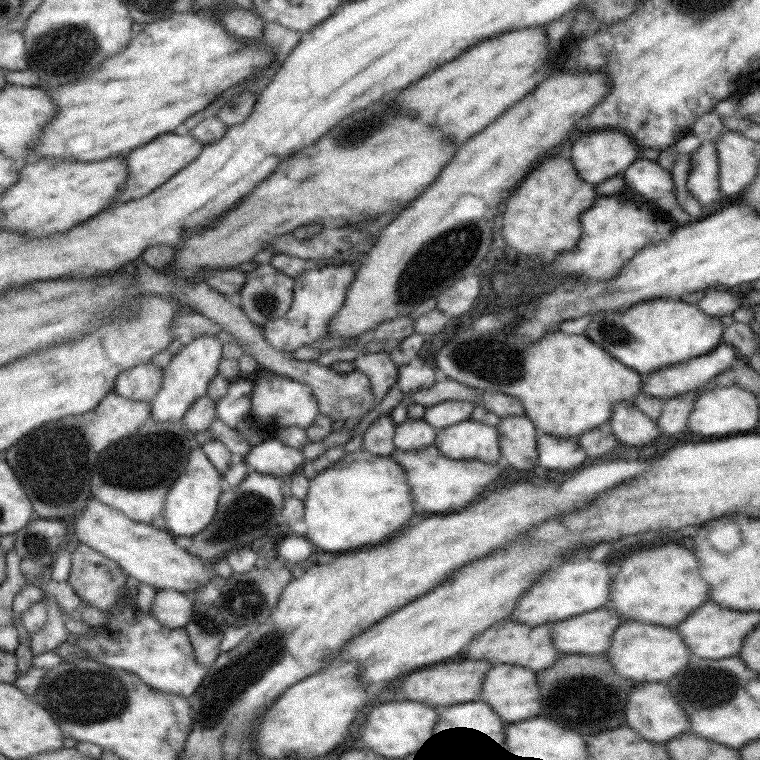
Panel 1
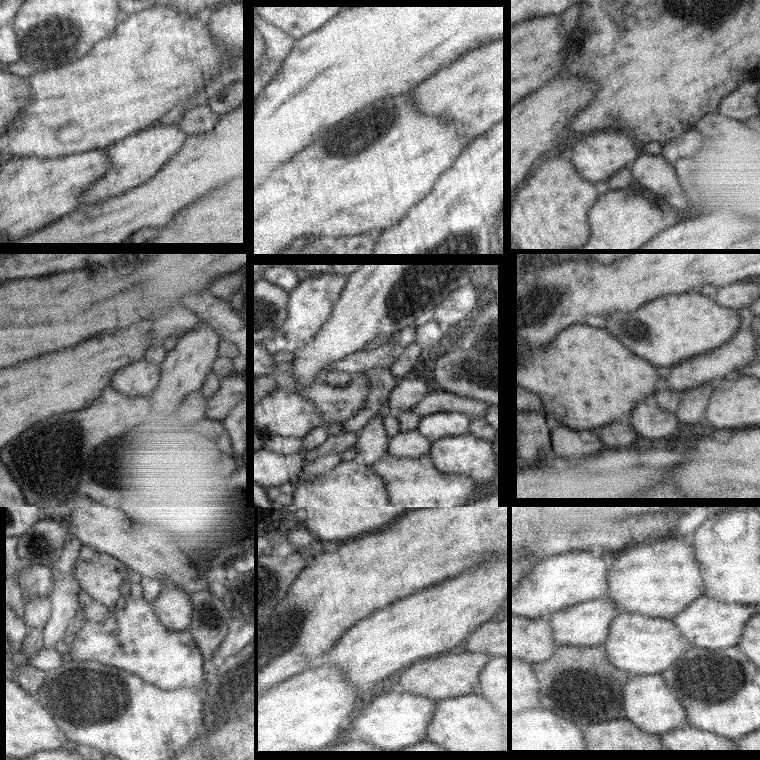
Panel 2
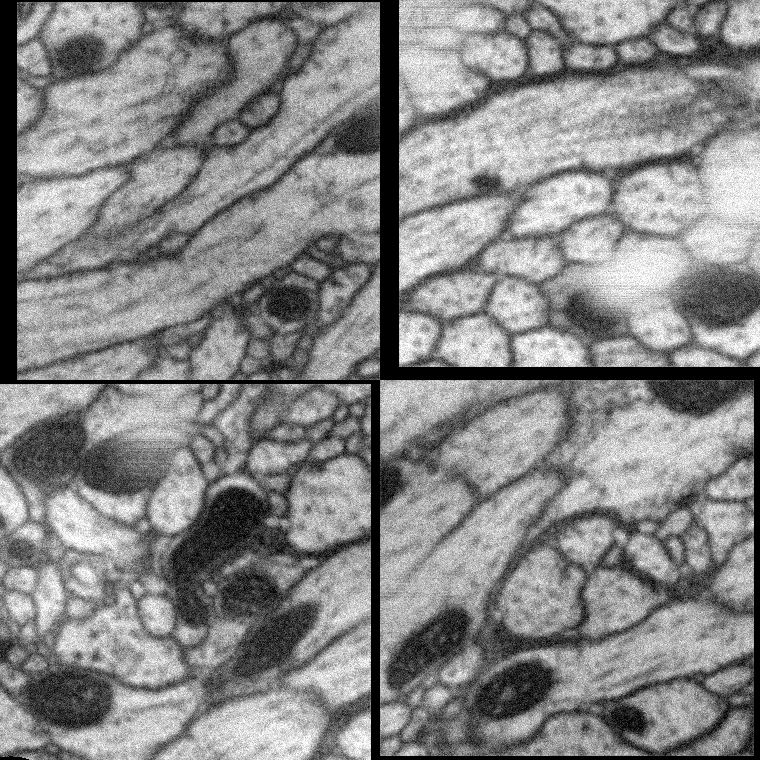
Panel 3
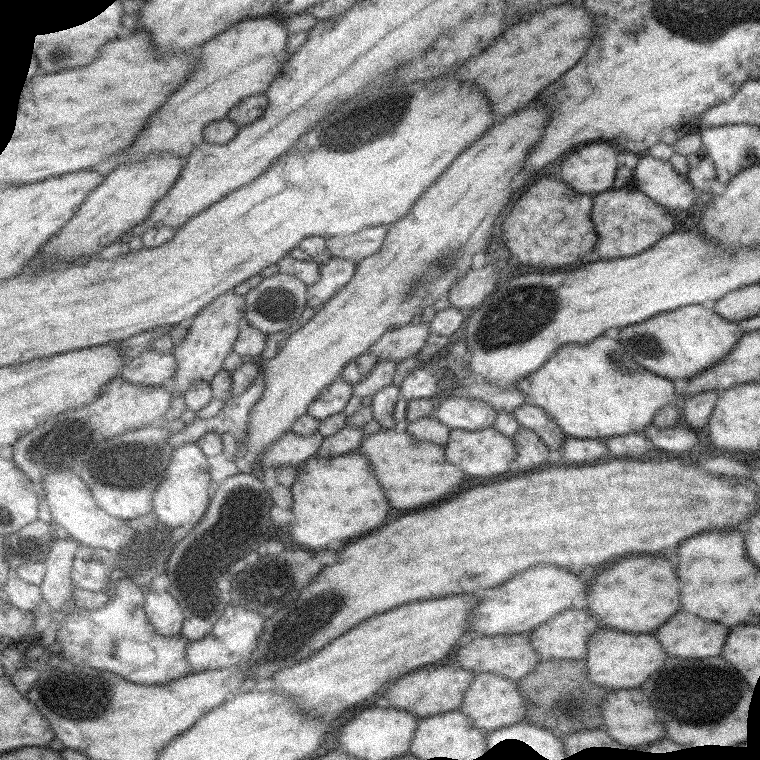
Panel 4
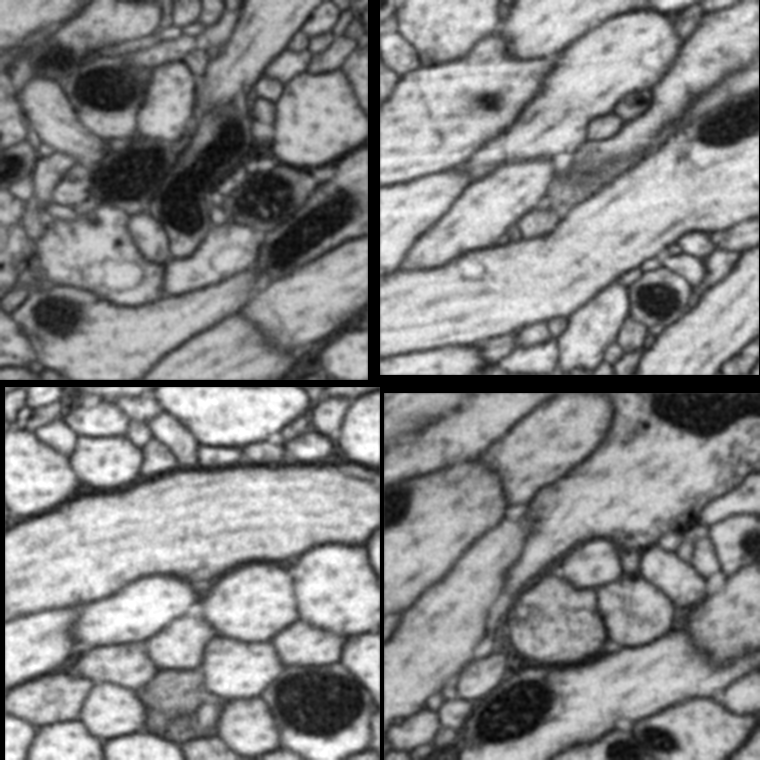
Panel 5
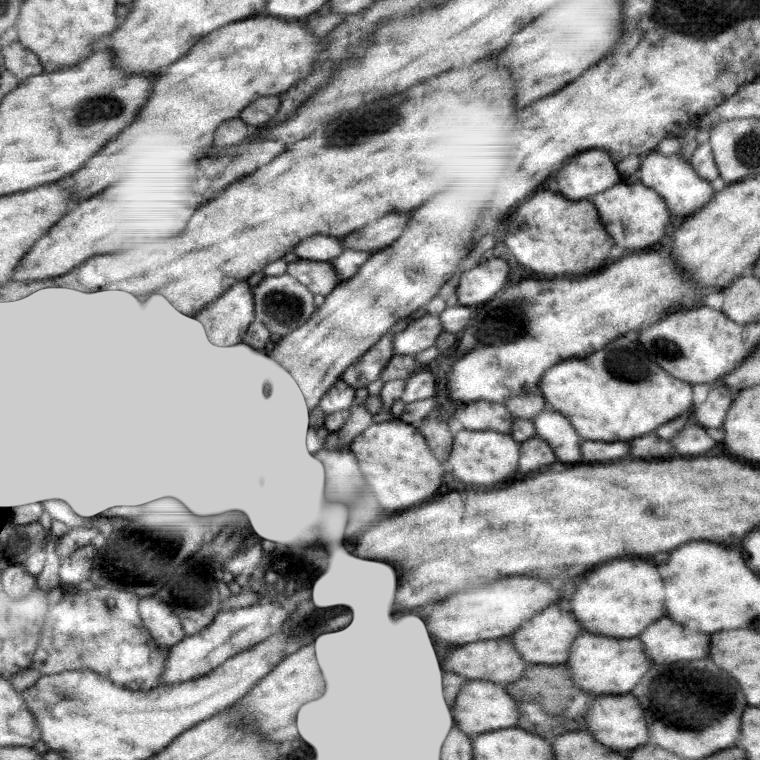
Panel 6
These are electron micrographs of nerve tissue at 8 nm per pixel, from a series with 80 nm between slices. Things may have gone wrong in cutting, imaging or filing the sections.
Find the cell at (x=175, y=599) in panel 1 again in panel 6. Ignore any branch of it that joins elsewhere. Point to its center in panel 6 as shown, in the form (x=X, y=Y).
(x=165, y=626)

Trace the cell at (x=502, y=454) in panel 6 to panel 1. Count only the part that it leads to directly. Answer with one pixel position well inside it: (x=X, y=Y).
(x=470, y=440)

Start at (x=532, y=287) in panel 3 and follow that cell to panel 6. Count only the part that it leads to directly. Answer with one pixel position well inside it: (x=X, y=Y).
(x=482, y=706)

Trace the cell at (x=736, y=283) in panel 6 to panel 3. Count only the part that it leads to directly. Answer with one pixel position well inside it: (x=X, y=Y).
(x=723, y=682)

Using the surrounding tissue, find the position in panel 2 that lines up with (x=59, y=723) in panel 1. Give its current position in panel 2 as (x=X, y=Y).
(x=64, y=723)

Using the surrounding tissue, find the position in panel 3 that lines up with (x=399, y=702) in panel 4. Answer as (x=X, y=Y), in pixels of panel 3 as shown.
(x=417, y=308)

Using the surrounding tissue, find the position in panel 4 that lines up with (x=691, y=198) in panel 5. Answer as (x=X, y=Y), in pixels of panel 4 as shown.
(x=312, y=204)

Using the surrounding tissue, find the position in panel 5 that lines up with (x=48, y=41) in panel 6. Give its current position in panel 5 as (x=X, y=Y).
(x=427, y=35)

